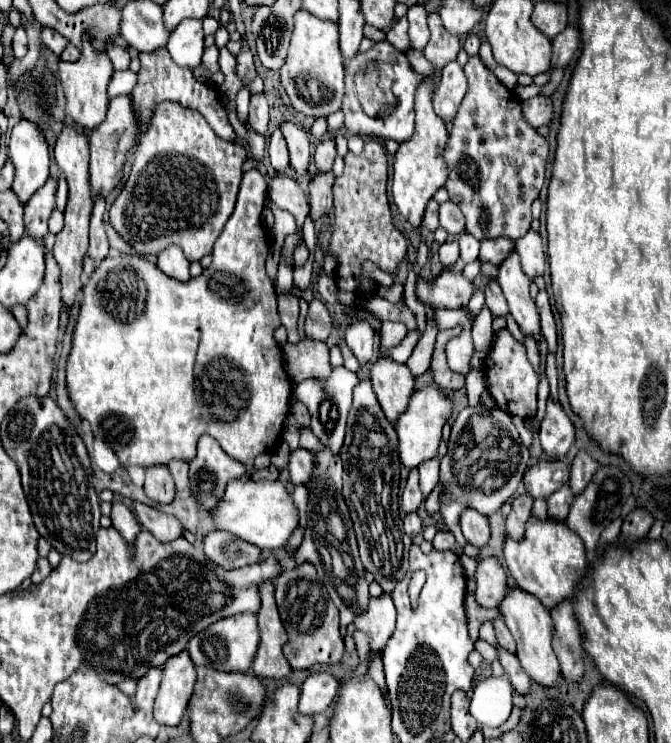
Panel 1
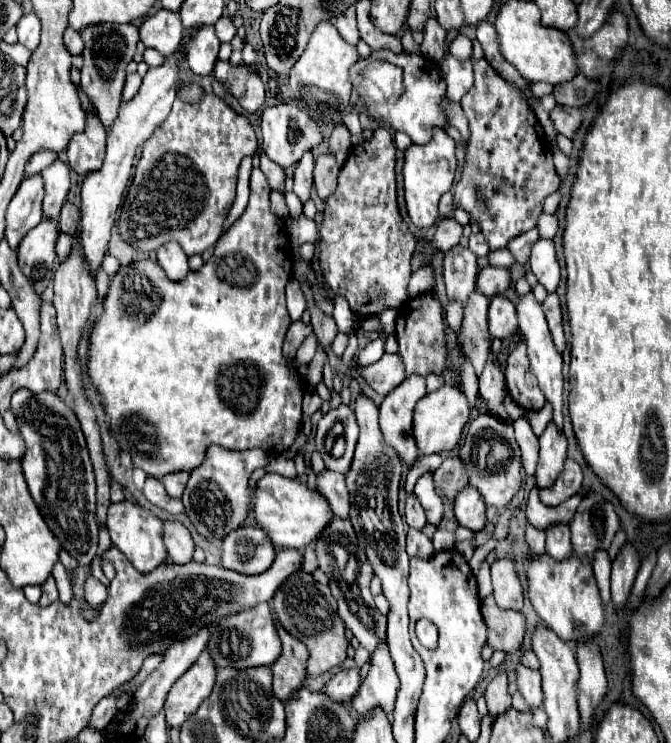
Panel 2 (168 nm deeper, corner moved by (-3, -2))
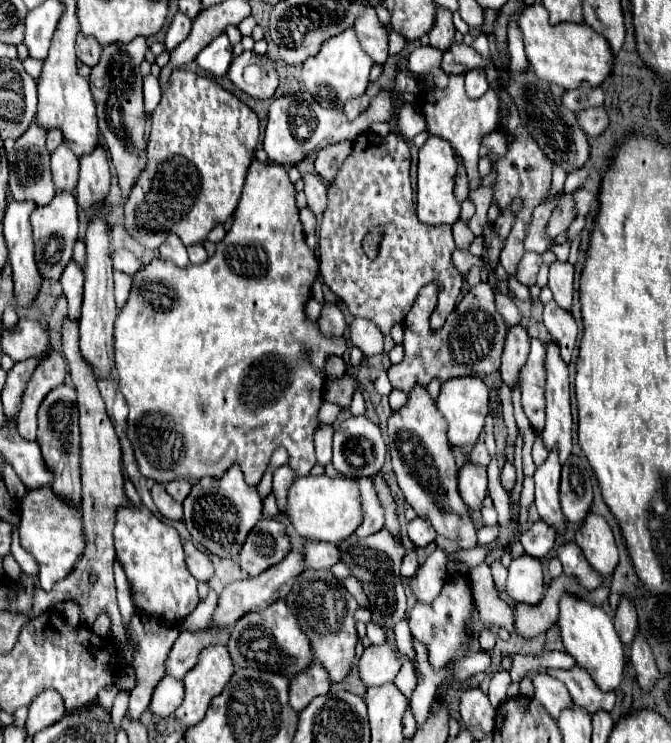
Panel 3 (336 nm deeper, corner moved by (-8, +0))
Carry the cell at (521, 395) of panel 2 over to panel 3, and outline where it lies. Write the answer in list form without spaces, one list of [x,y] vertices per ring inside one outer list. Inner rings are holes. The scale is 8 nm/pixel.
[[[530,339],[530,355],[520,373],[522,407],[536,433],[544,429],[544,345],[538,339]]]

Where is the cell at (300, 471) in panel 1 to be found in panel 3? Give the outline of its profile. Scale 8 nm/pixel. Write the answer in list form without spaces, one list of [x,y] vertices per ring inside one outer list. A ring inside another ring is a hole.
[[[360,477],[360,479],[356,479],[356,483],[360,487],[360,503],[362,503],[362,513],[364,513],[360,527],[356,527],[356,535],[358,537],[368,537],[368,535],[372,535],[372,533],[382,529],[382,525],[384,525],[384,511],[378,505],[372,481]]]

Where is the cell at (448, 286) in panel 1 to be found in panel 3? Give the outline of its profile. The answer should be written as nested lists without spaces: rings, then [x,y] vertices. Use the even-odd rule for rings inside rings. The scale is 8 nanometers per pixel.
[[[524,253],[524,257],[518,263],[518,269],[516,269],[516,279],[522,285],[532,287],[536,283],[538,269],[540,269],[540,255],[538,253]]]

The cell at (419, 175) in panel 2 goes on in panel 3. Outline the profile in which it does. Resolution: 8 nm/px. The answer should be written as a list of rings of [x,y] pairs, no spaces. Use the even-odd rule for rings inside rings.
[[[428,137],[428,141],[420,147],[418,155],[418,219],[426,225],[440,225],[448,223],[454,225],[454,221],[460,217],[460,203],[454,199],[454,177],[458,171],[458,155],[454,147],[440,139],[440,137]]]

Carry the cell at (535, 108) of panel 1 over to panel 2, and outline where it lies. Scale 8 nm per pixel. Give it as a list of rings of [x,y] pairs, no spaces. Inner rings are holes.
[[[557,105],[553,111],[551,111],[551,121],[555,125],[555,129],[573,139],[573,135],[577,133],[577,129],[581,127],[583,123],[583,113],[581,109],[575,109],[575,107],[565,107],[565,105]]]

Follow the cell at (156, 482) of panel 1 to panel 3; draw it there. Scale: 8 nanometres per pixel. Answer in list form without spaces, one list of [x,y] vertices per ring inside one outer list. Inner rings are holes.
[[[154,483],[152,487],[152,499],[158,507],[158,511],[166,517],[166,519],[182,519],[182,503],[176,503],[164,489],[164,485]]]

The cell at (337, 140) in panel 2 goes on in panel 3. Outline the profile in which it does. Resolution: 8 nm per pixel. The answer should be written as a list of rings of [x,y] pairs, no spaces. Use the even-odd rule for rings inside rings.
[[[366,95],[360,97],[360,99],[352,99],[344,105],[344,115],[348,117],[348,121],[354,121],[366,107],[368,107],[368,97]]]

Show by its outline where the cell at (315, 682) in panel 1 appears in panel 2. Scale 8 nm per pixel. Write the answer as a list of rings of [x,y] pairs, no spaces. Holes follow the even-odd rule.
[[[351,667],[351,669],[341,669],[327,685],[327,697],[333,701],[347,701],[355,697],[357,689],[361,685],[361,669]]]

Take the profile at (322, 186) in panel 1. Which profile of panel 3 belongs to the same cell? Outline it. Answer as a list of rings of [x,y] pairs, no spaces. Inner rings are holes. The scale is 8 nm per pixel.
[[[342,141],[342,143],[336,143],[336,145],[320,149],[318,157],[316,157],[316,173],[324,181],[332,183],[336,179],[336,173],[340,169],[340,165],[344,163],[344,159],[348,157],[350,151],[352,151],[352,143],[350,141]]]

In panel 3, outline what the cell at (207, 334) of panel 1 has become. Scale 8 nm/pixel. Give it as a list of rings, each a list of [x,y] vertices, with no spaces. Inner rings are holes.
[[[254,161],[248,169],[248,177],[244,183],[244,191],[240,197],[240,203],[234,213],[234,221],[226,233],[226,237],[216,245],[216,253],[202,265],[188,265],[184,269],[176,267],[172,261],[154,259],[142,269],[132,275],[132,291],[130,299],[122,307],[122,311],[116,317],[114,323],[114,367],[118,371],[118,389],[126,399],[126,405],[130,409],[128,415],[128,439],[134,447],[134,455],[140,467],[140,473],[144,477],[154,479],[156,483],[168,483],[176,477],[184,477],[188,481],[200,479],[200,477],[220,477],[234,461],[240,463],[248,483],[258,485],[262,473],[266,471],[266,465],[276,451],[276,447],[284,447],[290,453],[290,463],[298,477],[308,475],[310,469],[316,463],[314,455],[314,431],[318,427],[316,411],[322,403],[322,389],[324,389],[324,359],[328,355],[344,355],[346,341],[344,337],[332,337],[326,339],[320,335],[316,323],[306,319],[304,305],[310,299],[310,287],[318,273],[318,261],[314,253],[308,249],[304,241],[302,223],[298,219],[298,207],[296,207],[296,193],[294,185],[288,179],[288,171],[278,163],[260,163]]]

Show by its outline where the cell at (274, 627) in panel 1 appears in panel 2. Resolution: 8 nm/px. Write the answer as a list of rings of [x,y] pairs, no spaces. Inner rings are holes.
[[[277,621],[277,629],[279,629],[281,643],[283,643],[283,653],[281,653],[279,661],[275,661],[275,665],[271,665],[271,669],[273,669],[273,693],[275,693],[275,697],[279,697],[285,703],[291,697],[295,697],[295,689],[301,689],[303,681],[307,679],[309,653],[301,641],[291,637],[279,625],[279,621]]]

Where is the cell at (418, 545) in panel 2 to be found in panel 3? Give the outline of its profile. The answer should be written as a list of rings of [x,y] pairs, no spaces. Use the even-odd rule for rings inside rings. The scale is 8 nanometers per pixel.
[[[416,547],[406,549],[406,555],[404,555],[404,559],[402,559],[402,567],[400,567],[402,577],[410,577],[410,575],[414,575],[414,573],[418,571],[418,567],[420,567],[420,563],[418,563]]]

